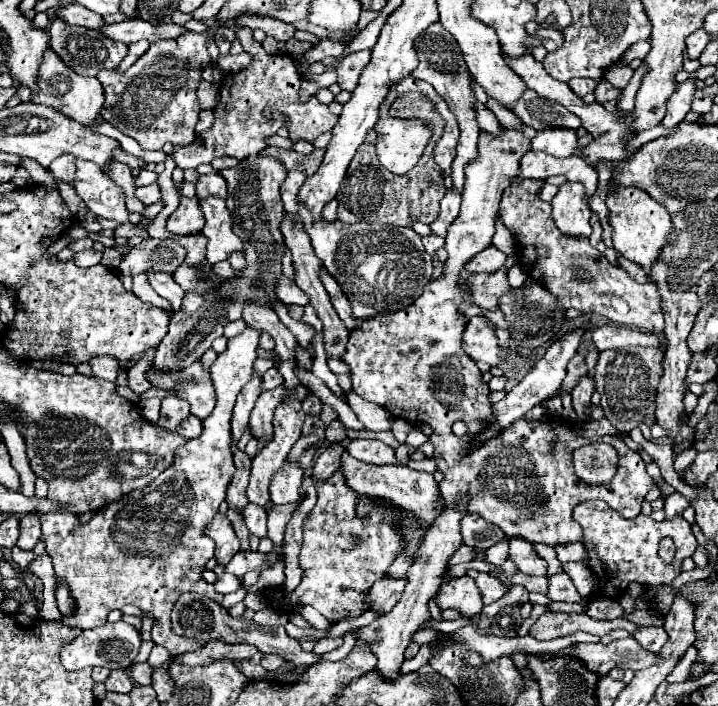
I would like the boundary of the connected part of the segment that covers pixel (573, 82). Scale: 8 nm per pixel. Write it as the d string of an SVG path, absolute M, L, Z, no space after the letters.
M570 79L568 85L570 85L570 89L572 89L576 95L580 95L580 97L584 97L586 93L592 93L594 87L596 87L594 79Z

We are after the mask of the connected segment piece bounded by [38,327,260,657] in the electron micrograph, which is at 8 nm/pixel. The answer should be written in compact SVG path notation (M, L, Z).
M246 327L240 335L228 339L226 351L220 353L210 367L216 389L216 407L202 419L202 435L186 441L186 447L176 449L174 463L148 487L124 495L118 503L106 505L84 525L80 519L74 519L74 515L66 515L66 511L38 515L42 541L46 553L52 557L54 577L70 589L76 603L76 613L70 619L62 617L62 623L94 629L104 625L110 609L122 609L122 605L130 603L156 617L152 641L166 647L172 657L202 647L198 641L178 637L170 631L170 611L178 593L184 591L222 601L222 595L214 591L214 585L202 579L204 565L214 555L214 541L204 535L204 527L218 513L226 487L234 475L230 417L238 391L252 379L252 365L258 357L258 339L260 329L252 327Z

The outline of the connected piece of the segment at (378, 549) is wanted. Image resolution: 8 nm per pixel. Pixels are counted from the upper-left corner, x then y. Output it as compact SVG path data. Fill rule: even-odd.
M340 469L316 491L318 501L302 525L304 539L298 555L300 567L304 569L302 583L294 591L270 591L268 605L272 609L282 609L286 615L298 605L312 605L330 623L338 623L348 617L358 617L368 609L366 603L372 583L384 577L384 571L388 571L396 557L394 553L404 551L404 539L398 529L404 513L390 505L382 505L366 517L360 517L356 513L360 497L346 487Z

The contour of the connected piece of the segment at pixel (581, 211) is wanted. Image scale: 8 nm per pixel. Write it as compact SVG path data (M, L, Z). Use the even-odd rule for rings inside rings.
M562 183L552 199L552 217L556 227L568 235L590 235L588 223L592 211L586 205L586 193L582 183Z

